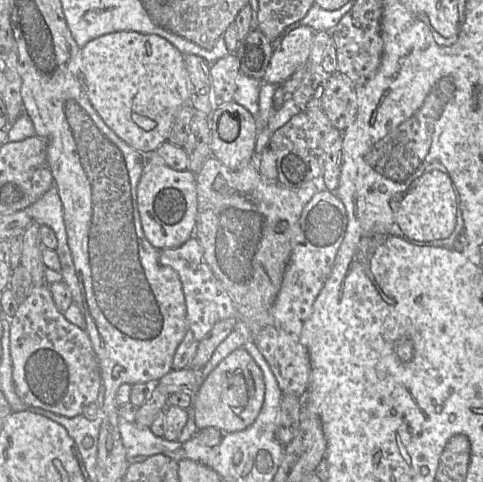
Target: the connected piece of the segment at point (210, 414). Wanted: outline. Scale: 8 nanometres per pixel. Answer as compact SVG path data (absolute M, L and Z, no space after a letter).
M243 348L226 356L205 377L192 395L192 409L198 428L215 427L224 433L238 432L252 425L264 401L263 373L253 357Z

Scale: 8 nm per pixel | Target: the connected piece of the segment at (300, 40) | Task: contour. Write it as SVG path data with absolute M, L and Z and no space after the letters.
M299 26L289 32L273 51L262 82L282 85L300 67L308 66L315 32L308 26Z

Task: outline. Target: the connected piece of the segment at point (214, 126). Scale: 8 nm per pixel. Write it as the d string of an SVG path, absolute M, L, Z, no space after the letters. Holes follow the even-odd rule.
M230 101L214 106L210 120L210 154L232 171L239 171L247 166L255 153L257 140L257 120L240 104ZM226 112L237 114L240 130L232 142L225 142L218 135L220 116Z

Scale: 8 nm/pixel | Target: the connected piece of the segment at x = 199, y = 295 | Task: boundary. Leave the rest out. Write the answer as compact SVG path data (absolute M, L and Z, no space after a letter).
M195 236L177 248L159 250L159 259L178 274L185 297L187 331L175 351L172 362L172 369L179 370L190 365L198 345L215 323L226 318L238 320L238 316L228 292L206 263L203 248Z

